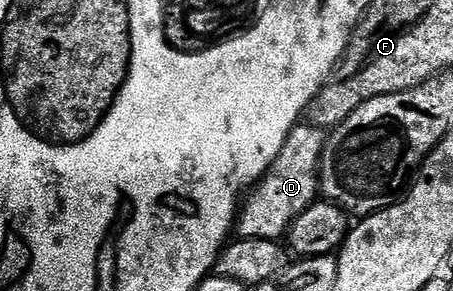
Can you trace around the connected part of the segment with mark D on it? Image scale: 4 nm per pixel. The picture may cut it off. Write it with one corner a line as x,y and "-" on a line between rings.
298,123
290,131
278,159
252,186
246,200
238,210
238,233
240,237
257,237
280,241
289,227
310,207
320,193
320,161
324,158
325,130
311,123

